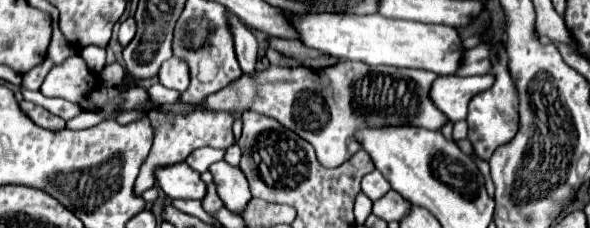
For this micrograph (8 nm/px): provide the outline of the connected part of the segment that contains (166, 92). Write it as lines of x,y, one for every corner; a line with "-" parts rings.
158,82
150,86
148,94
150,94
150,100
154,104
166,104
166,102
178,102
180,100
180,92
174,92
170,88
162,88
162,84
158,84

